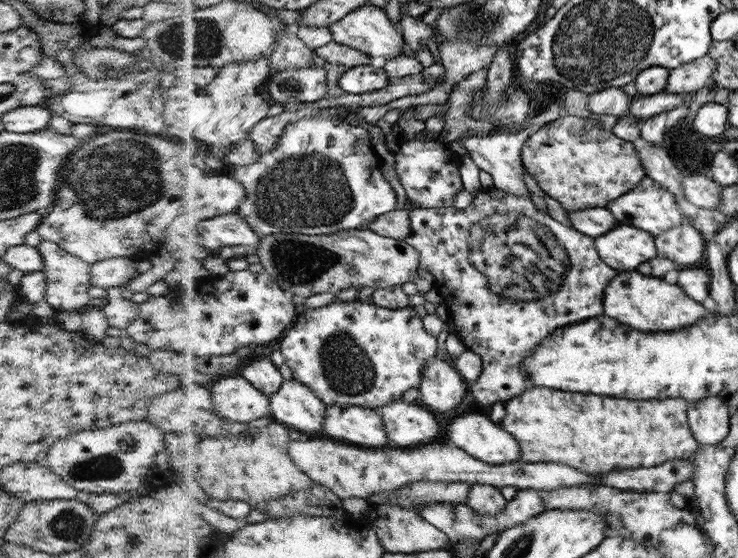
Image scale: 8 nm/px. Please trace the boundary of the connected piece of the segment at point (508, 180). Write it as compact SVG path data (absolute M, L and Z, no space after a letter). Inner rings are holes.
M562 100L556 101L556 103L548 107L546 112L542 112L542 116L534 116L534 120L528 120L528 124L524 124L524 130L520 128L520 130L516 132L514 128L498 129L490 136L468 136L462 138L464 141L463 145L467 149L467 155L474 161L476 166L492 175L494 188L512 192L514 195L518 195L518 197L531 197L524 181L525 168L519 161L524 141L526 141L526 138L533 132L540 130L544 124L549 124L548 122L550 122L550 120L556 120L566 115L568 115L568 111L566 111L564 102Z

